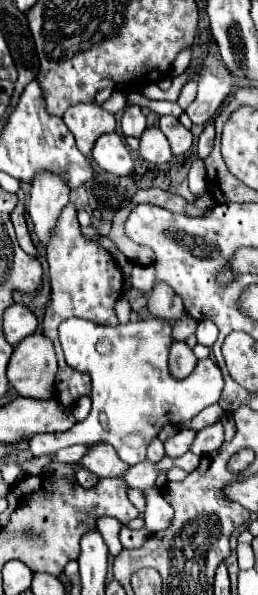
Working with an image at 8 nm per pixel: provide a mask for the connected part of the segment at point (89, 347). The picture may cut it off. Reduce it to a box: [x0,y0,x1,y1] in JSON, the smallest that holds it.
[29,317,225,465]

